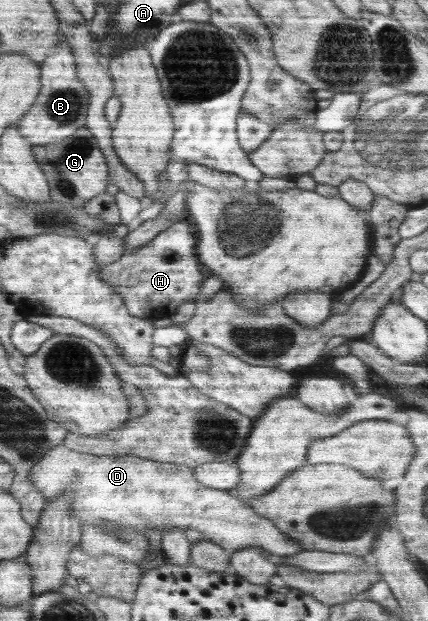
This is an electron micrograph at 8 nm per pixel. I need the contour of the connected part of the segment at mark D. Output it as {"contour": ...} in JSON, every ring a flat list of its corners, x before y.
{"contour":[[58,444,49,448,49,451,41,456,41,459,31,468,31,481,39,490,40,494,45,496,48,501,53,501,56,496,63,493,68,487,76,488,74,500,70,503,71,513,84,524,90,523,109,523,122,522,124,526,130,526,132,532,144,536,148,542,148,528,158,530,158,534,164,536,166,532,172,532,172,529,180,528,186,531,188,528,196,529,207,541,214,542,216,546,224,550,244,550,244,548,260,548,268,552,273,557,294,555,303,552,302,546,294,539,288,540,279,528,267,518,254,512,254,509,248,503,242,502,231,490,220,490,210,488,200,484,194,476,194,471,188,465,161,463,155,460,143,459,137,456,98,456,79,453,63,444]]}

